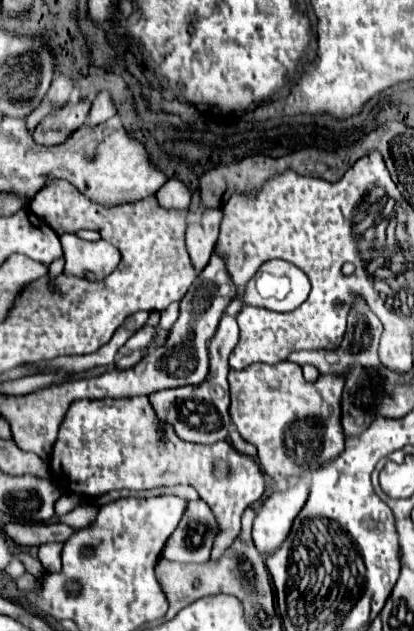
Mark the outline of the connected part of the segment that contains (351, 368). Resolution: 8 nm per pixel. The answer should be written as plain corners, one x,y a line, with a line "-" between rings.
356,302
348,316
348,332
336,350
300,350
292,352
290,360
304,366
312,364
318,368
320,374
334,374
346,380
346,388
342,392
342,430
344,436
358,436
370,426
370,420
380,414
380,406
384,400
390,400
390,378
394,372
386,370
378,360
378,340
382,334
382,322
370,312
364,302

